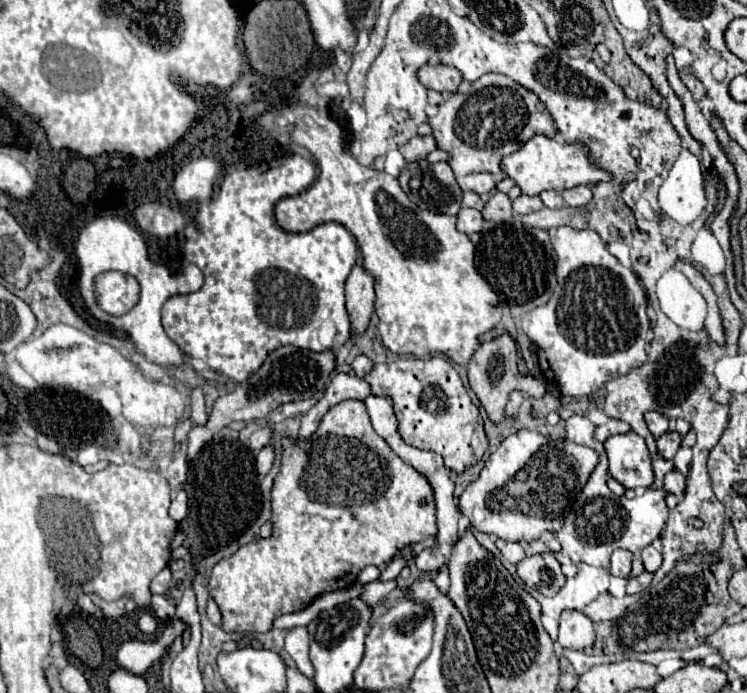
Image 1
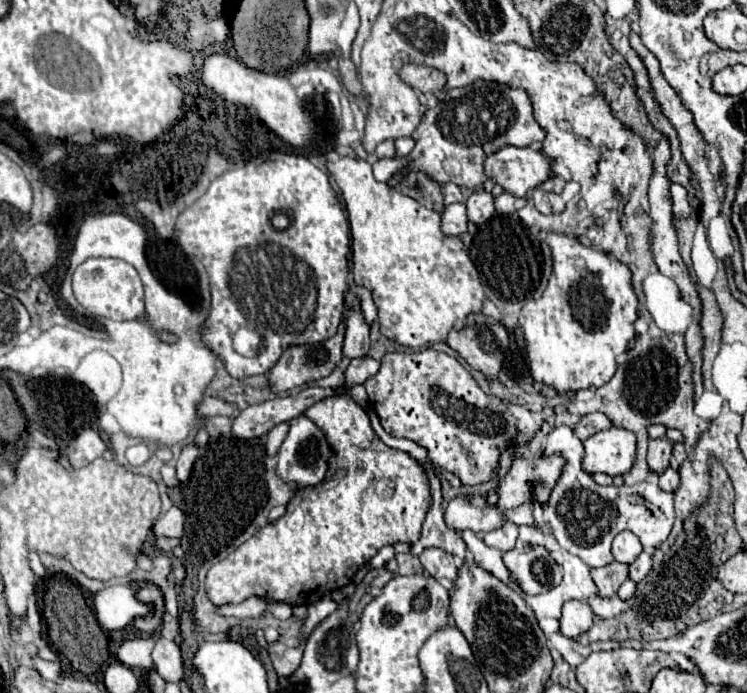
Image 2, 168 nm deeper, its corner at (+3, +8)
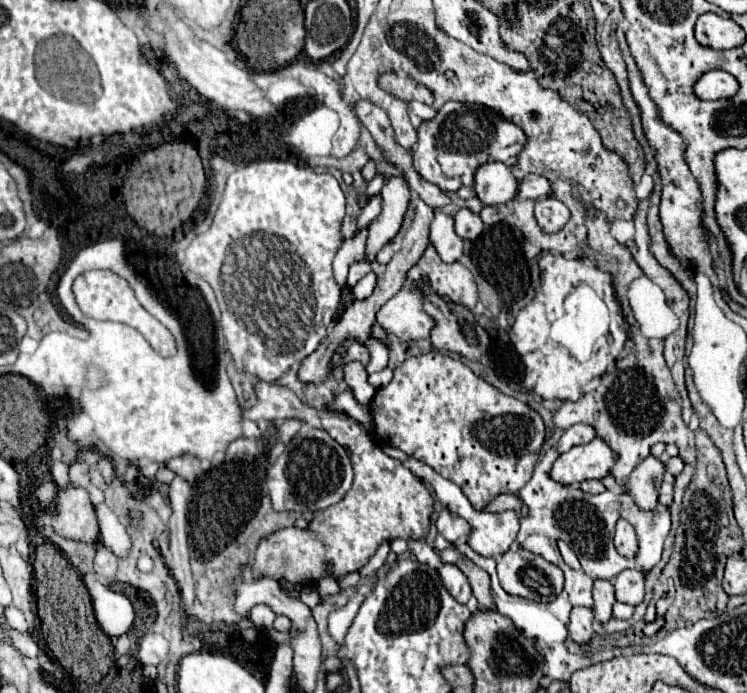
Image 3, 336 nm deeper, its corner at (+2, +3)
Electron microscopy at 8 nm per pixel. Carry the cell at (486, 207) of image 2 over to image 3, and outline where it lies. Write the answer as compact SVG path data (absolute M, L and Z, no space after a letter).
M460 209L456 215L454 215L454 221L456 221L456 233L462 237L462 239L476 239L482 229L484 229L484 223L480 219L480 215L472 213L470 209Z

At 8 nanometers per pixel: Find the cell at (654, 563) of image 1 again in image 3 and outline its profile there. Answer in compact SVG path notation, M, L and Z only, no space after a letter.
M626 569L614 579L614 587L618 601L638 605L644 597L644 573L638 569Z

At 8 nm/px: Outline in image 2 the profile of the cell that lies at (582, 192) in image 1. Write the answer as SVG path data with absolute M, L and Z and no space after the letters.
M551 176L549 180L545 180L543 184L539 184L541 190L549 190L549 192L561 192L565 186L565 180L561 176Z

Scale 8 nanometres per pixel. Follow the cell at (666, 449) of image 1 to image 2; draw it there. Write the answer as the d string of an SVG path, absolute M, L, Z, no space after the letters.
M667 438L649 440L647 464L649 464L649 470L651 470L651 472L661 474L663 470L667 470L669 460L671 460L671 448L673 448L673 444L671 444Z

